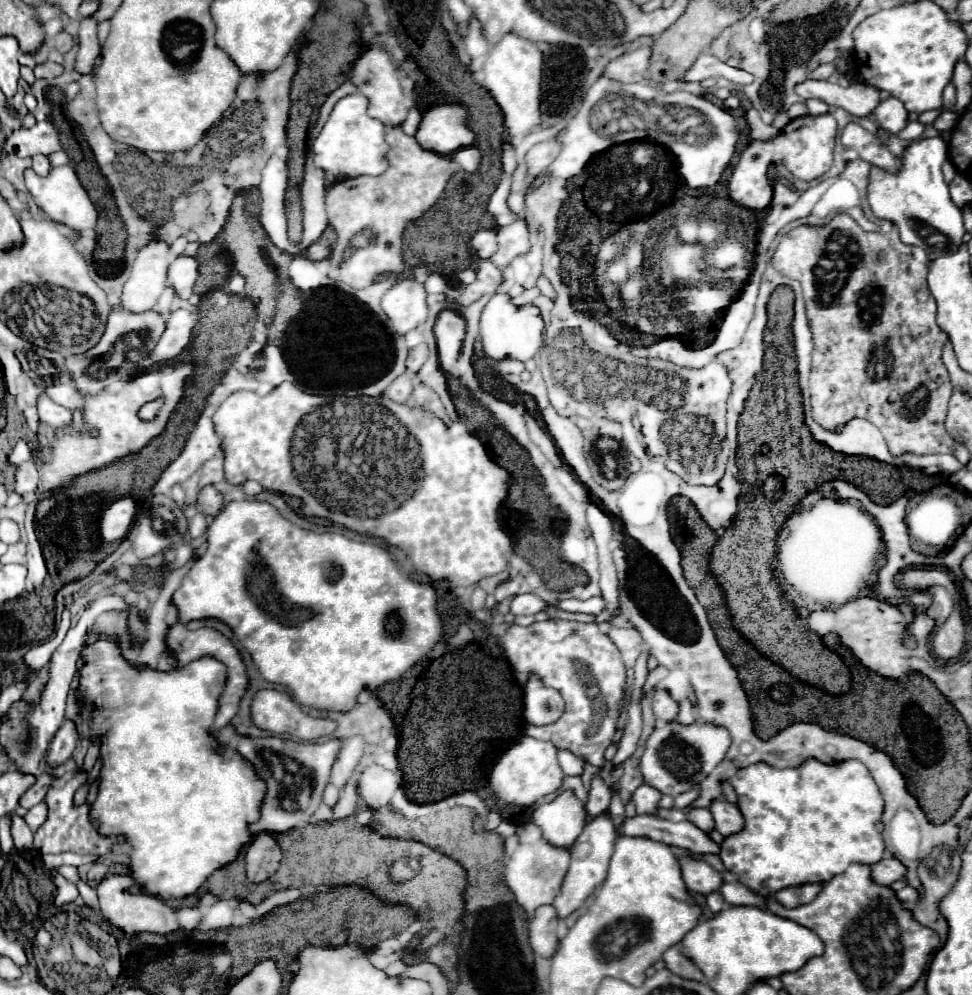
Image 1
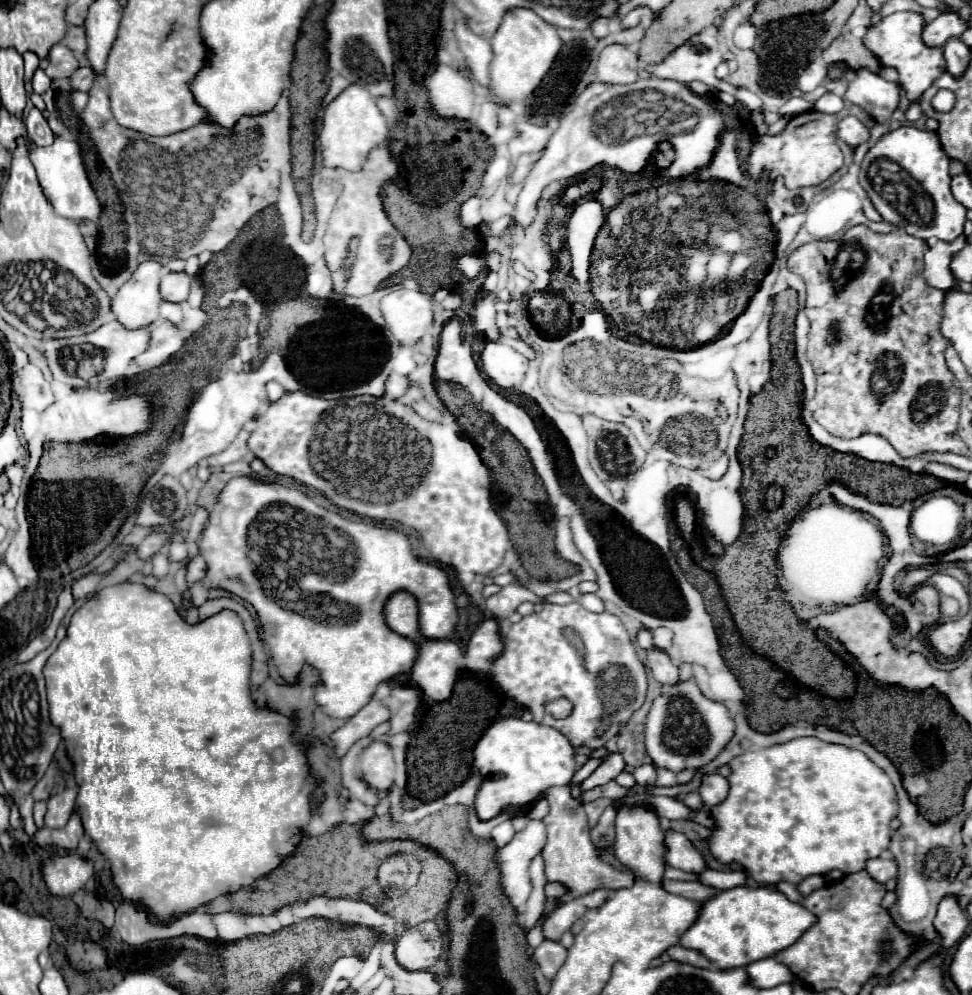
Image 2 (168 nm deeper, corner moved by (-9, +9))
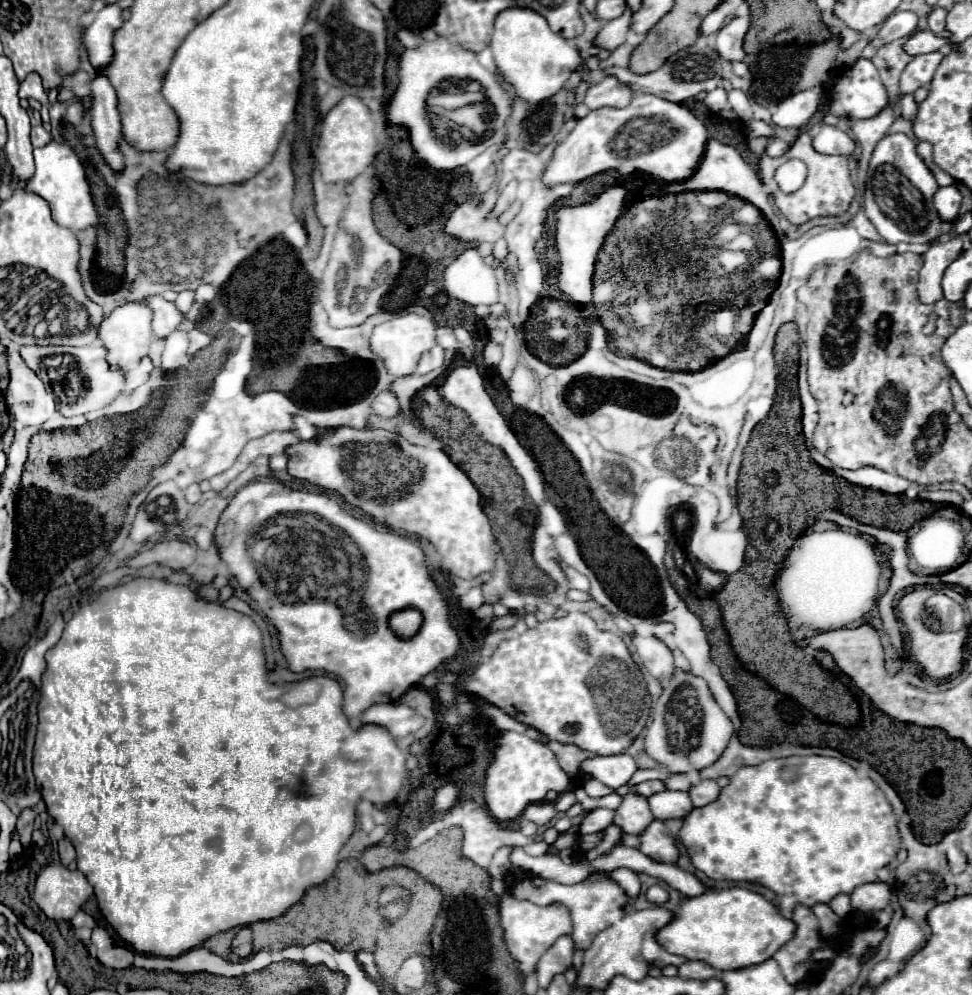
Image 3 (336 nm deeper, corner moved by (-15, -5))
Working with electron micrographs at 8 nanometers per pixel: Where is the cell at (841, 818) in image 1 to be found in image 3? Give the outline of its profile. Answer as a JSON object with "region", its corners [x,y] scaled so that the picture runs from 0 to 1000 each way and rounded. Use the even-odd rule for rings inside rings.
{"region":[[[812,760],[812,762],[789,764],[789,766],[779,768],[779,770],[762,772],[750,784],[750,788],[742,794],[742,798],[736,806],[723,810],[723,812],[715,812],[711,816],[711,820],[705,822],[705,828],[699,836],[699,842],[705,848],[713,870],[717,874],[721,874],[725,880],[729,880],[734,884],[775,886],[775,888],[783,888],[783,890],[795,894],[797,901],[799,901],[799,907],[801,907],[801,915],[810,923],[814,921],[814,917],[820,909],[836,911],[841,907],[855,907],[855,903],[859,903],[865,896],[876,898],[876,894],[880,894],[882,890],[886,890],[890,886],[900,886],[902,884],[902,874],[913,870],[923,860],[923,854],[927,850],[927,840],[925,840],[925,834],[923,834],[923,824],[921,824],[921,818],[919,818],[919,812],[913,806],[910,798],[904,794],[904,790],[896,782],[884,782],[882,774],[878,770],[873,770],[871,766],[867,766],[863,762],[853,762],[853,760]]]}

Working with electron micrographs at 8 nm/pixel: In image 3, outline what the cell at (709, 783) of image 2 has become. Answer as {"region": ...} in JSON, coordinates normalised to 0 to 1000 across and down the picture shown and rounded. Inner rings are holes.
{"region":[[[723,784],[721,788],[717,788],[709,794],[715,810],[727,810],[727,808],[736,806],[736,802],[740,802],[740,796],[742,796],[742,792],[736,784]]]}

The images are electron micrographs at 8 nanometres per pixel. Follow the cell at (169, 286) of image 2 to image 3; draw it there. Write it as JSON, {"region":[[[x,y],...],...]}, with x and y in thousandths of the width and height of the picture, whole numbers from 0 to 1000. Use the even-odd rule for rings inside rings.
{"region":[[[155,297],[151,299],[151,306],[157,310],[159,320],[157,320],[157,334],[162,340],[170,340],[174,334],[178,334],[186,322],[190,320],[184,310],[180,308],[180,304],[170,302],[168,297]]]}

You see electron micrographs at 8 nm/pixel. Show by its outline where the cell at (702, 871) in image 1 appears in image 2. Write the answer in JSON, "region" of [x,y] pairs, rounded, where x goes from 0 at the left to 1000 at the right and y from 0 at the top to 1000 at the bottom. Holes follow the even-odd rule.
{"region":[[[684,834],[682,850],[684,850],[682,862],[688,870],[705,874],[705,876],[715,876],[715,878],[725,874],[723,860],[715,854],[715,850],[707,844],[705,838],[694,836],[694,834]]]}

